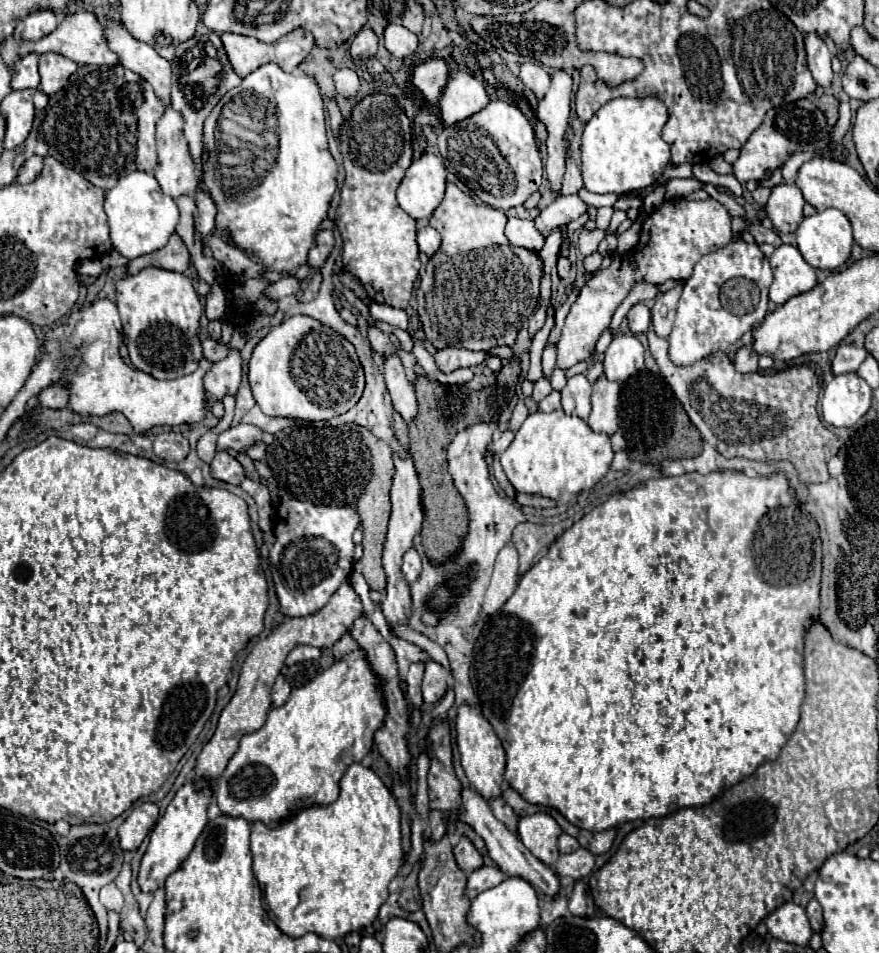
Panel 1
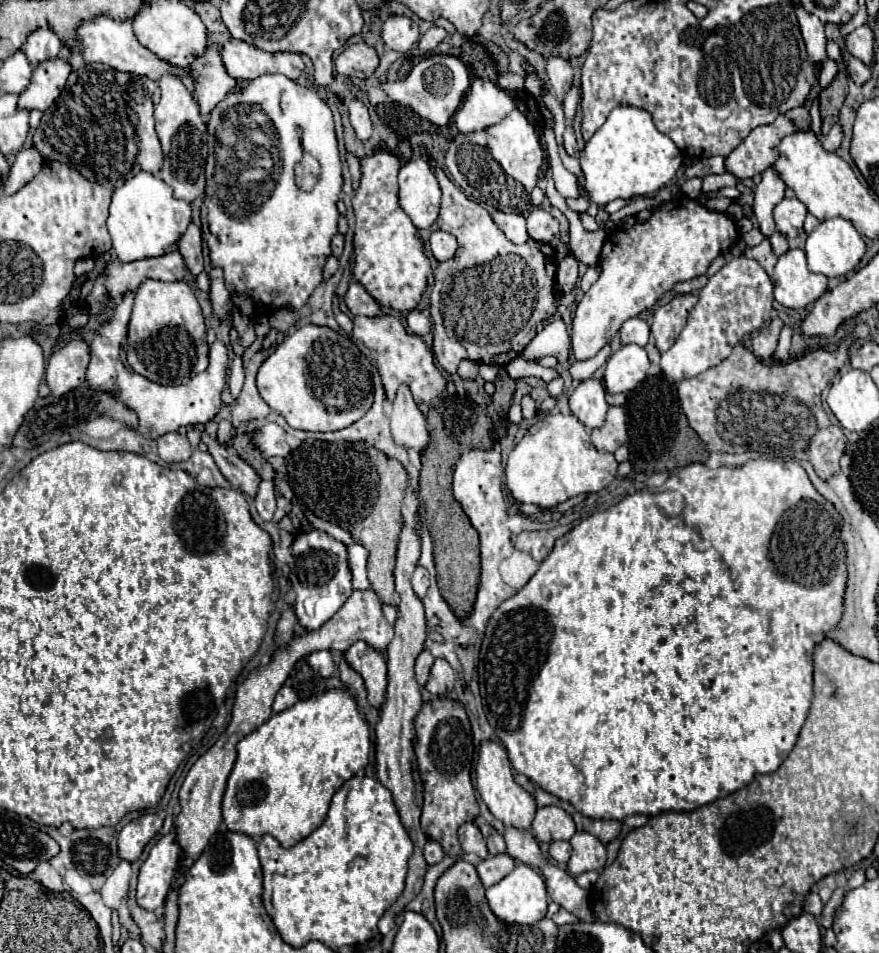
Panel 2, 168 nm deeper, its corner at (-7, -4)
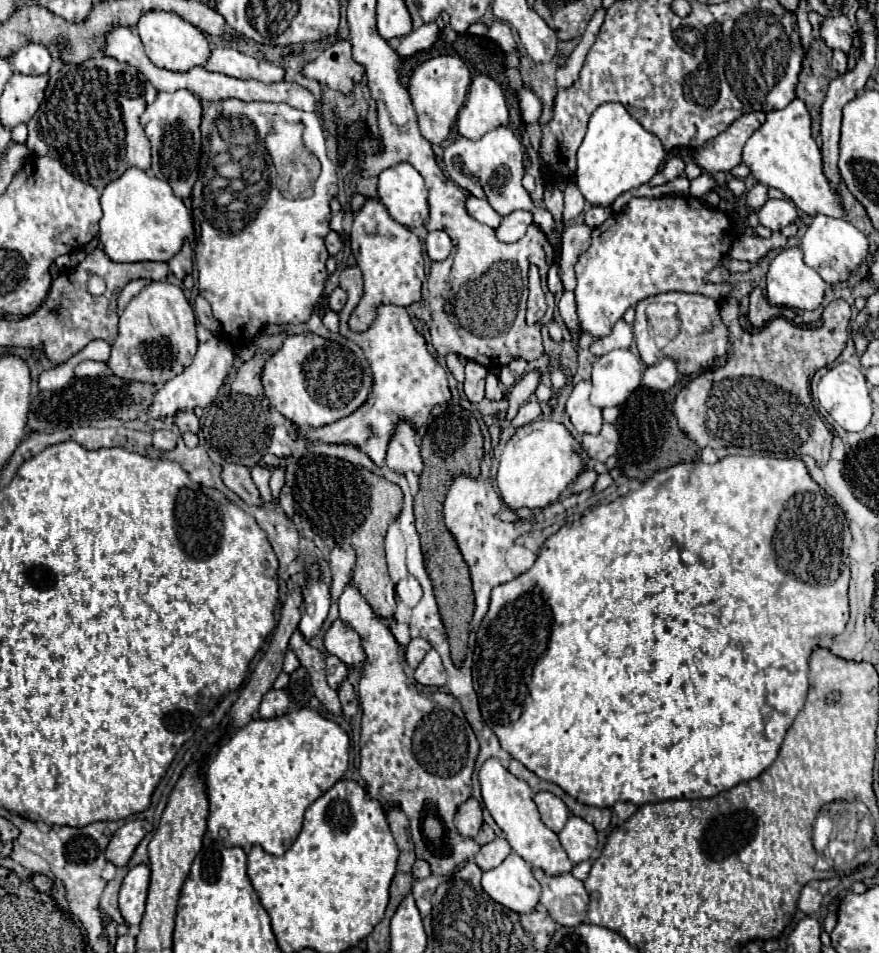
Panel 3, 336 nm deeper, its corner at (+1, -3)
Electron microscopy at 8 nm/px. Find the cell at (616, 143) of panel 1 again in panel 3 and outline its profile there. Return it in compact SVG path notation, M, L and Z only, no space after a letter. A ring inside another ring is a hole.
M602 104L590 118L588 132L578 148L576 184L590 204L610 206L618 196L648 184L650 178L666 162L668 152L664 150L658 136L646 132L638 120L622 104Z

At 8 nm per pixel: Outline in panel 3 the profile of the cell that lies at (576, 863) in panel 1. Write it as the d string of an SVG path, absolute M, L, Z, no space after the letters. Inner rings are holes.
M570 816L564 830L560 832L560 844L566 850L572 864L590 860L590 854L596 850L596 830L592 824L584 822L578 816Z

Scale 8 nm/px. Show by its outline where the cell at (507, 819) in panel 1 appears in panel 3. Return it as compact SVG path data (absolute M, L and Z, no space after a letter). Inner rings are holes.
M532 868L532 872L542 886L540 902L558 924L578 926L586 922L588 892L584 890L584 884L580 880L576 880L572 874L548 876L538 868Z

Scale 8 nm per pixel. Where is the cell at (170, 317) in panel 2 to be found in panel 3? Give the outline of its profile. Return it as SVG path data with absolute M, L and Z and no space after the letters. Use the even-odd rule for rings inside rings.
M150 282L120 316L118 338L112 344L108 366L120 378L162 386L190 366L196 346L196 318L182 288L170 282Z

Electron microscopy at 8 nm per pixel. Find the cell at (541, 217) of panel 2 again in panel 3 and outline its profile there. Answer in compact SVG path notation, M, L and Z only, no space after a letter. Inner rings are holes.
M518 210L518 212L512 212L508 216L504 216L504 222L502 226L496 230L496 236L502 240L502 242L516 242L518 238L524 236L526 228L532 224L532 214L526 212L526 210Z

